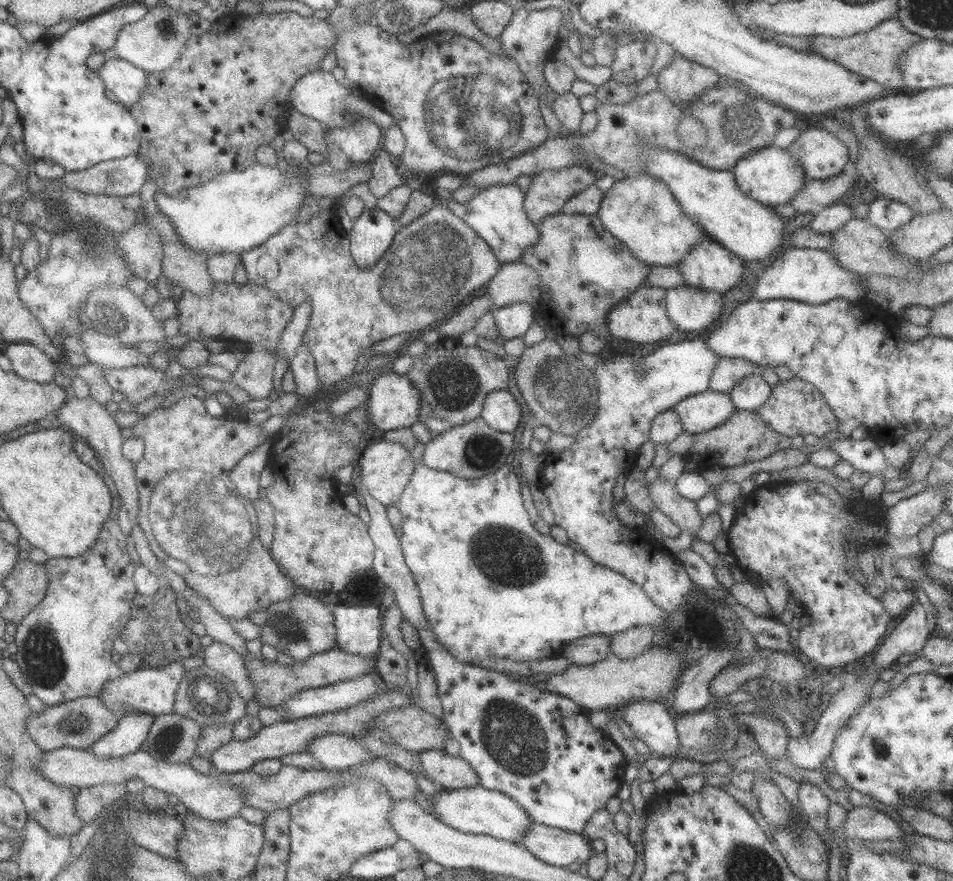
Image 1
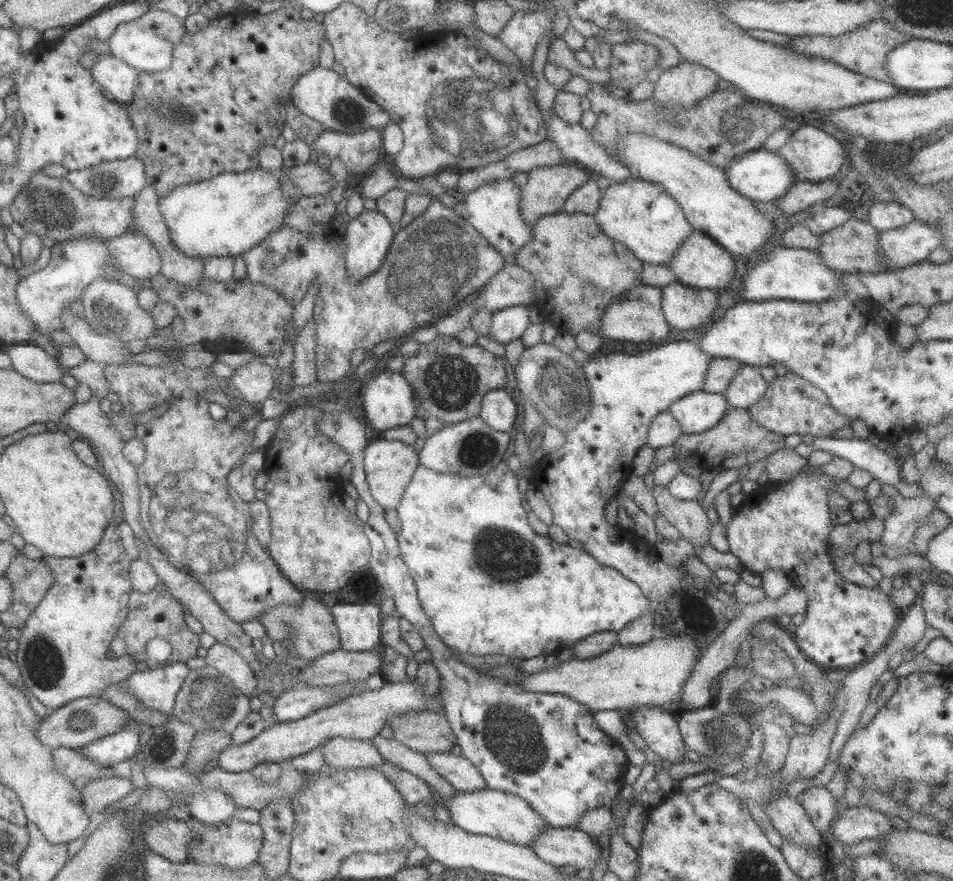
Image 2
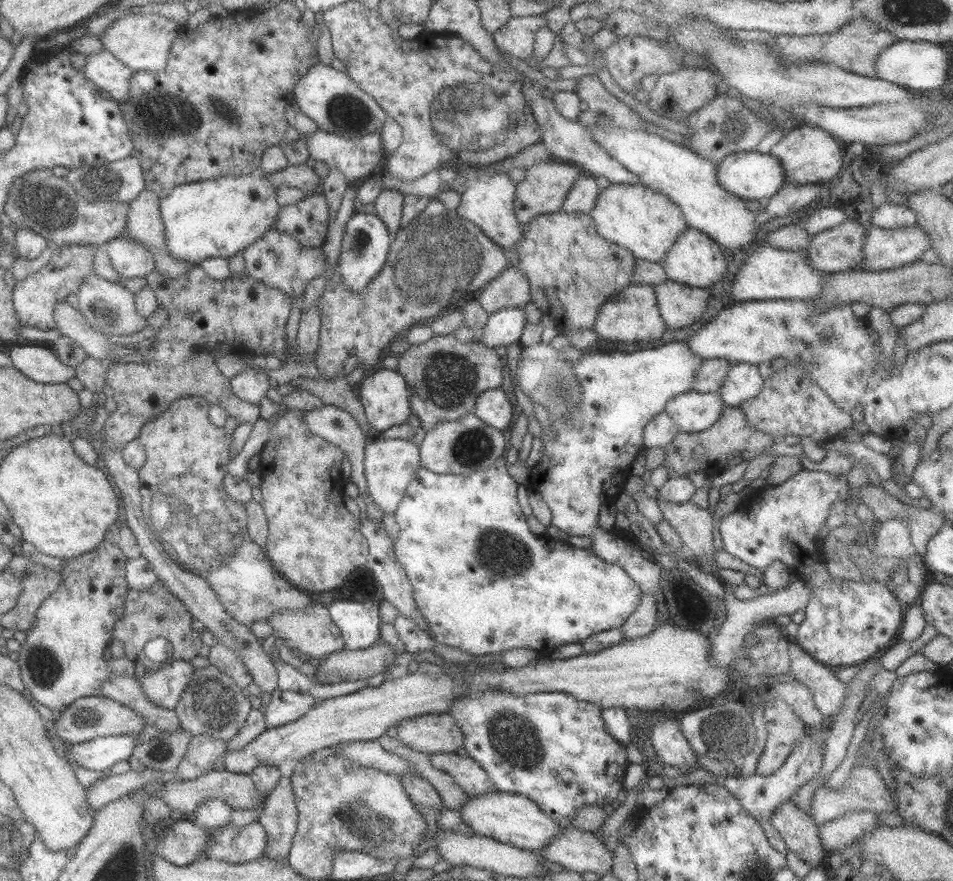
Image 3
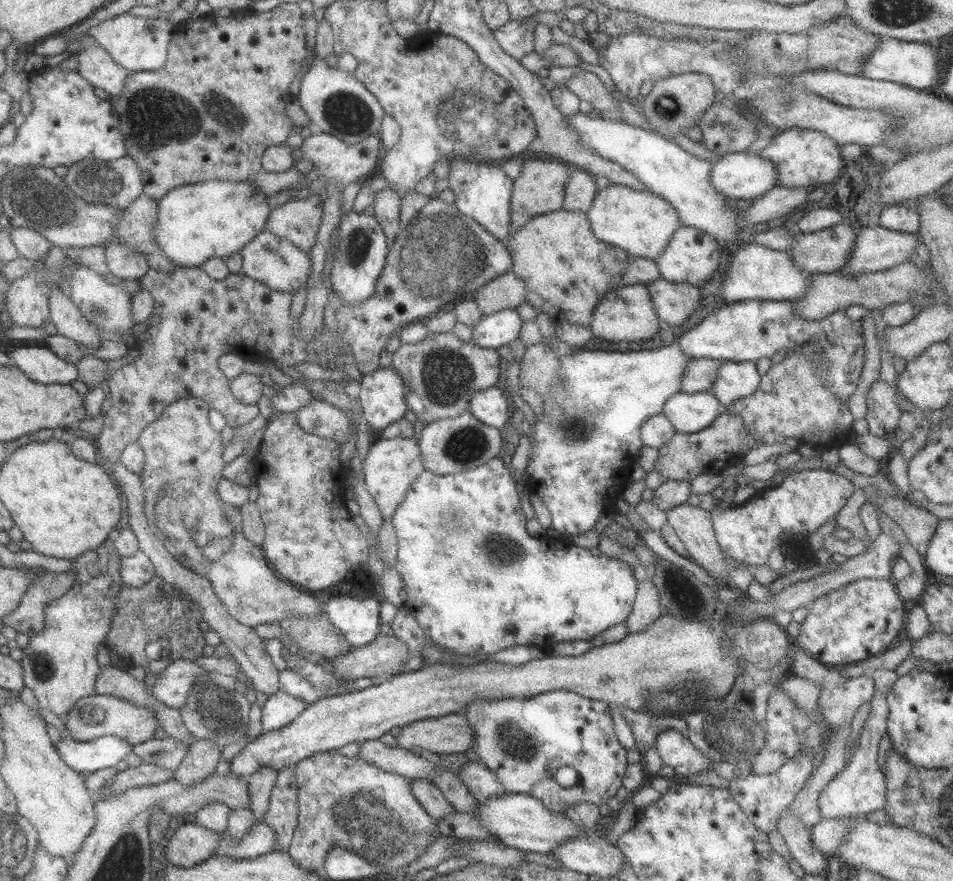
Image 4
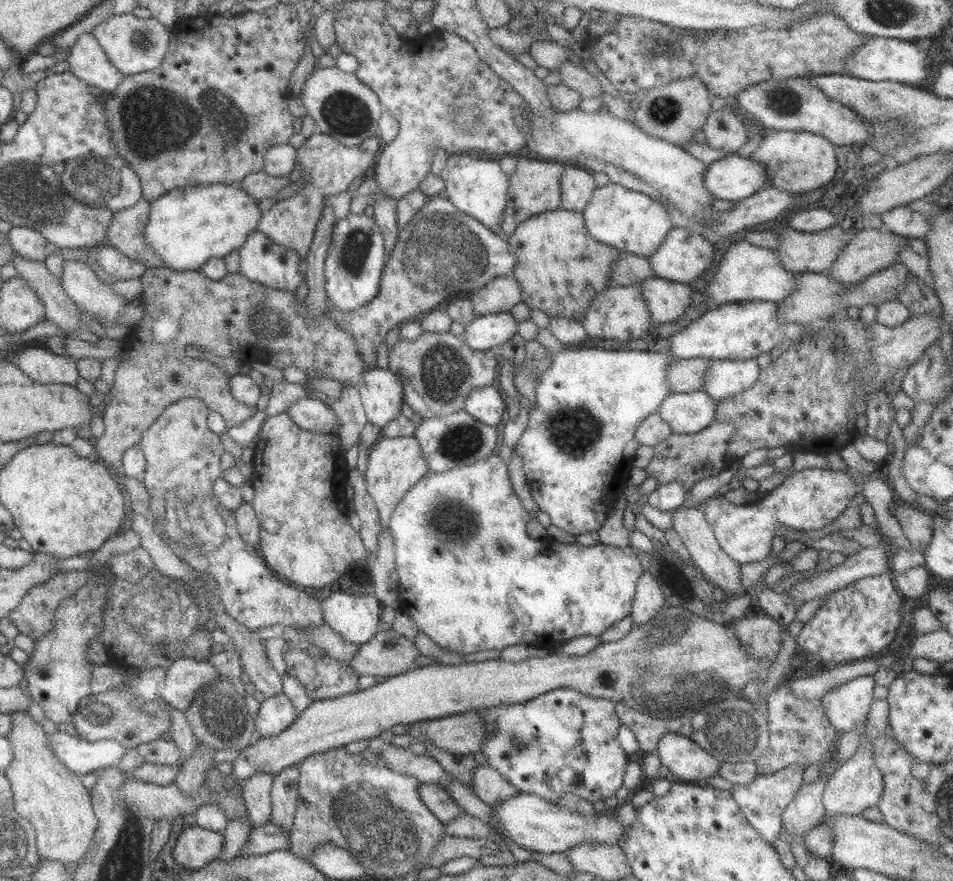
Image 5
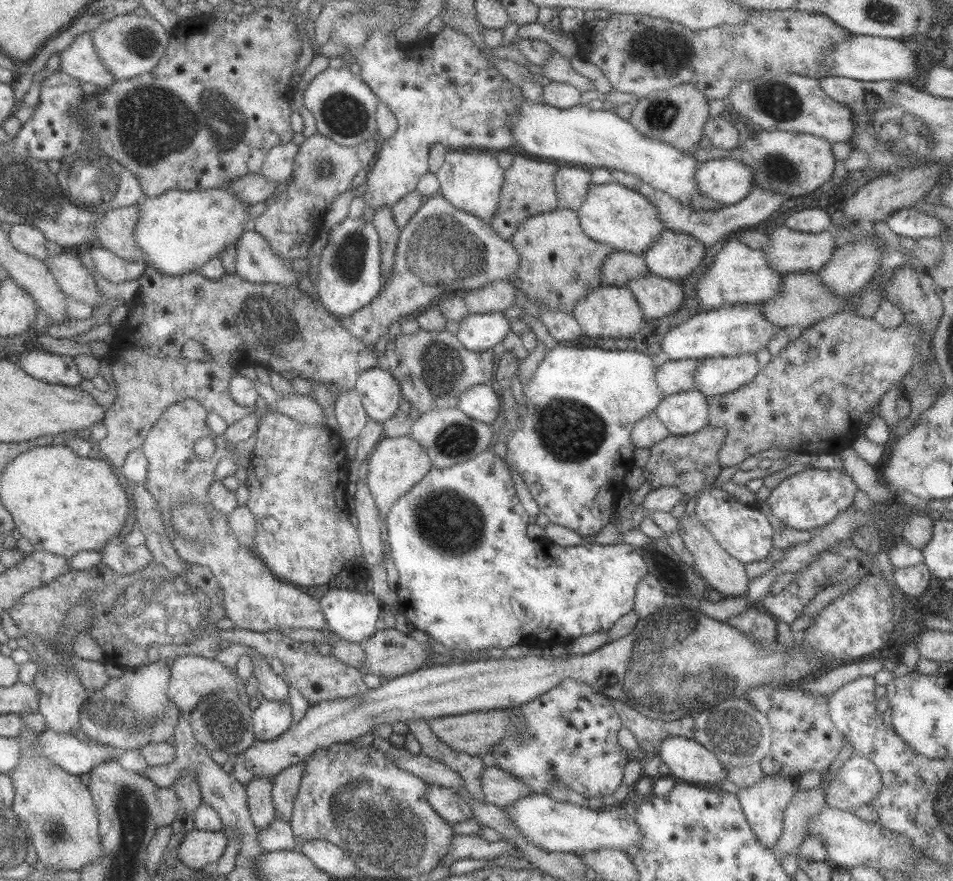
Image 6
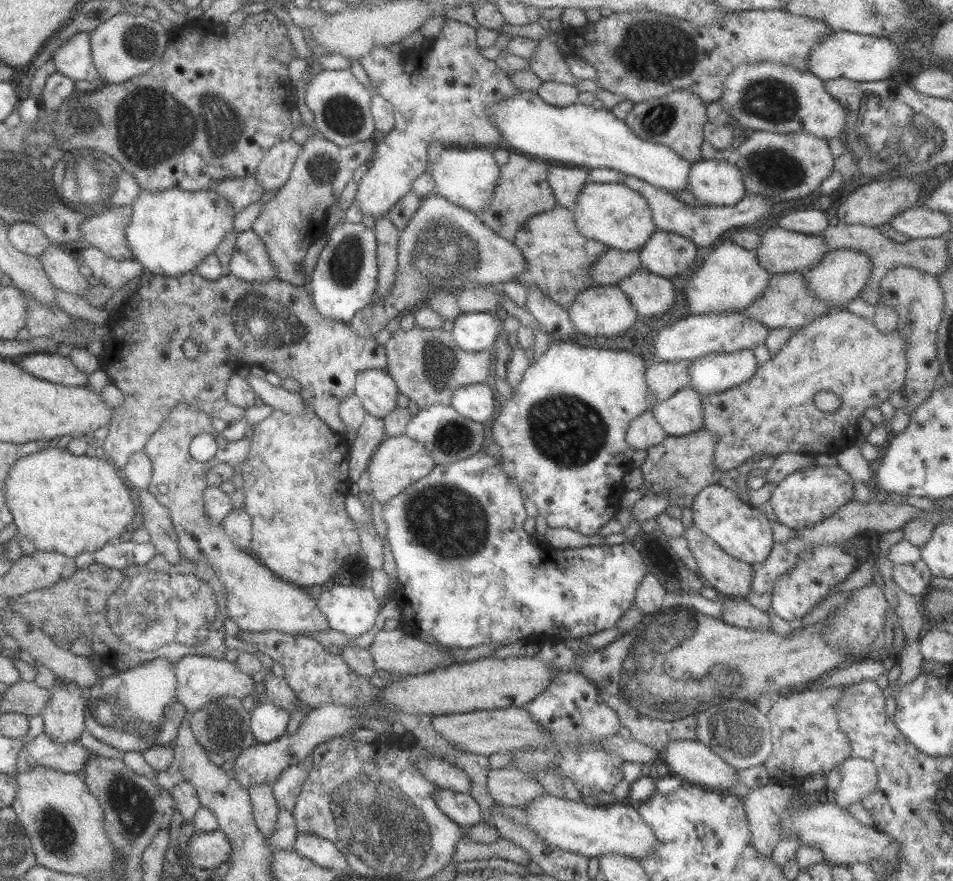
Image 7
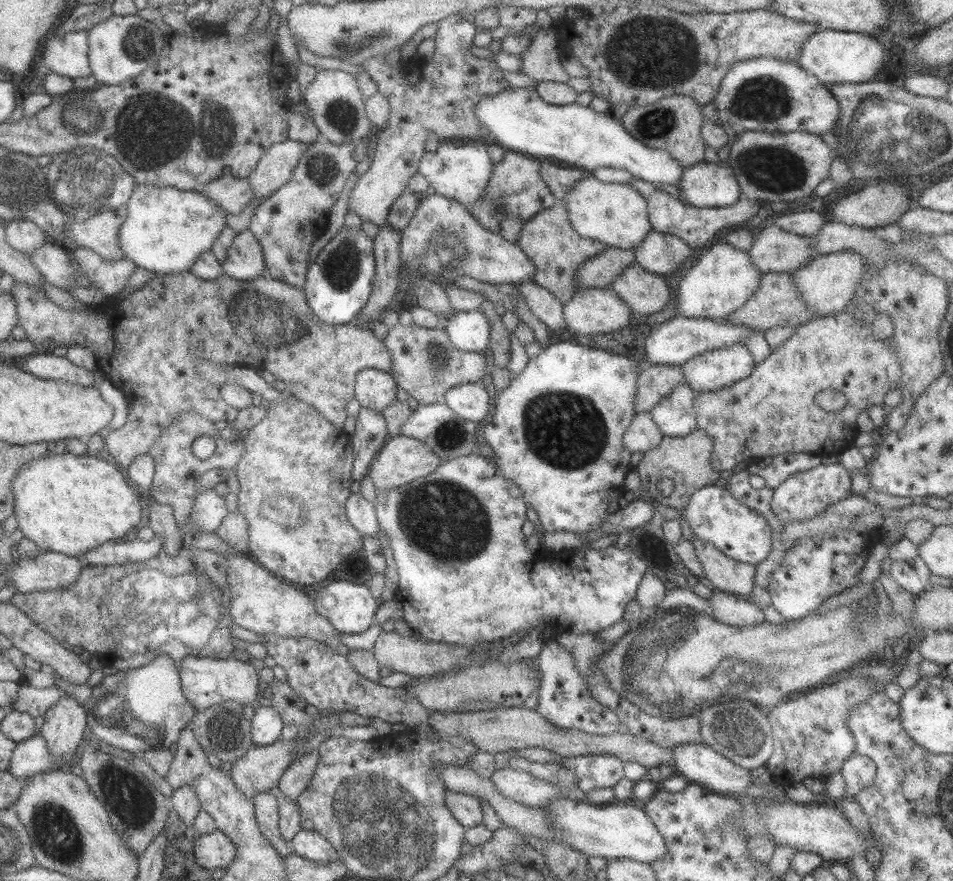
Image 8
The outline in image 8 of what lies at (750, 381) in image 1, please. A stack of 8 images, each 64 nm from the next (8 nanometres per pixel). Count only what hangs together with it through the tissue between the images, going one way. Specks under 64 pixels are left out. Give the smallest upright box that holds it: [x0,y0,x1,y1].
[681,343,755,393]

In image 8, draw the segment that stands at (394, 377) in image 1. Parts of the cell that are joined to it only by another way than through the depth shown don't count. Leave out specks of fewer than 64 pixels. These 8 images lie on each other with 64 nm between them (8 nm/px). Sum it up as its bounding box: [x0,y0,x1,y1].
[353,368,396,412]

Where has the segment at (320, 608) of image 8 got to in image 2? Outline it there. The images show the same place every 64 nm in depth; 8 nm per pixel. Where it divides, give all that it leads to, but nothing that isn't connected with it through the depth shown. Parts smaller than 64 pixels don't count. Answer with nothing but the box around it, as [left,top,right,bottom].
[329,604,383,652]

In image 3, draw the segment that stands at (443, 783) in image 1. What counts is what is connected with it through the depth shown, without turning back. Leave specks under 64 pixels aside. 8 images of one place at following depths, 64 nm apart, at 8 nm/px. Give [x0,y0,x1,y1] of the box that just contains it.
[428,752,496,796]

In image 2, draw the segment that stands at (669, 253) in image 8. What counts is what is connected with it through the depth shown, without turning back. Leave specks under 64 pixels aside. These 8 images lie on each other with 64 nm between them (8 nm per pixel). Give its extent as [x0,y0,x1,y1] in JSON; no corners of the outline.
[665,230,735,291]

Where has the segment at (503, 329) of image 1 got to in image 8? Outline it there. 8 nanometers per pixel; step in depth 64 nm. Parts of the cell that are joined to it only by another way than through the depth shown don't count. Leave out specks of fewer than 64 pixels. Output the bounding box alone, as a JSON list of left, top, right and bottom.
[445,312,489,352]

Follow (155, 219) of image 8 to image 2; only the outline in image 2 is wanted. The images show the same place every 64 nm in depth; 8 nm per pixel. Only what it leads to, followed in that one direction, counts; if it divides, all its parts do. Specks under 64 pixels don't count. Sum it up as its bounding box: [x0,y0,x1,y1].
[158,168,295,258]

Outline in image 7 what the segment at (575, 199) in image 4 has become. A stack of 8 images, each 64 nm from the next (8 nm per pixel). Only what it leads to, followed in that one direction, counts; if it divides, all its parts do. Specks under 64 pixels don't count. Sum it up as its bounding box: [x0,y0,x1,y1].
[546,166,588,209]

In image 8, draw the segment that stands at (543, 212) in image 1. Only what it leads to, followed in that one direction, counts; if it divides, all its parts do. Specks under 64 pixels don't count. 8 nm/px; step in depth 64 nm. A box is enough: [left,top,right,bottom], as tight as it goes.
[467,150,556,243]

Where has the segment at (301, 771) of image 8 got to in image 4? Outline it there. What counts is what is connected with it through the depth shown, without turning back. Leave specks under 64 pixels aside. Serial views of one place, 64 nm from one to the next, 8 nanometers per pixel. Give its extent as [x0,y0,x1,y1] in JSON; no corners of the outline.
[261,770,297,852]

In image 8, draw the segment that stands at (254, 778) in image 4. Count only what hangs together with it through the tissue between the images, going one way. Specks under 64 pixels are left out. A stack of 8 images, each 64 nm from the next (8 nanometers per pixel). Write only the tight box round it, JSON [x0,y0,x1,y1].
[252,792,292,856]

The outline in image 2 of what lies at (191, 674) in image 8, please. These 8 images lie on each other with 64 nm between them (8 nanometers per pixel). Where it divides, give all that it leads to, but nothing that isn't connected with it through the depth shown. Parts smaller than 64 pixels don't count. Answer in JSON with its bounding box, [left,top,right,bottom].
[119,662,192,714]

